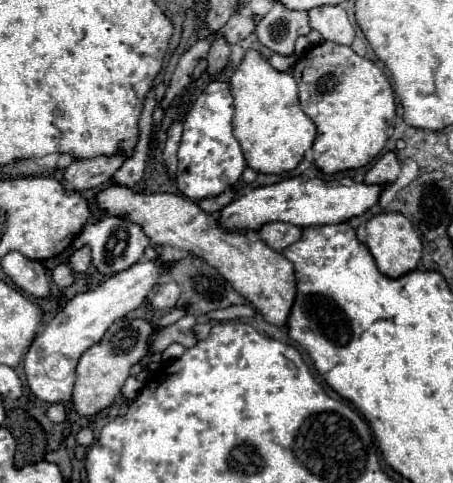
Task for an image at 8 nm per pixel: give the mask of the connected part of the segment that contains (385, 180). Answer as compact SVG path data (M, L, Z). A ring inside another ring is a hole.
M386 153L382 155L374 167L366 173L364 183L366 185L392 185L400 175L400 161L396 159L394 153Z

